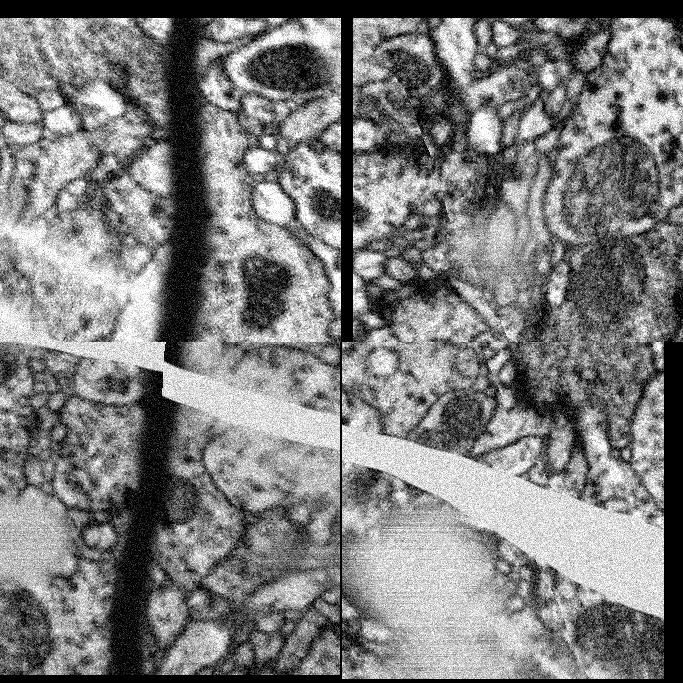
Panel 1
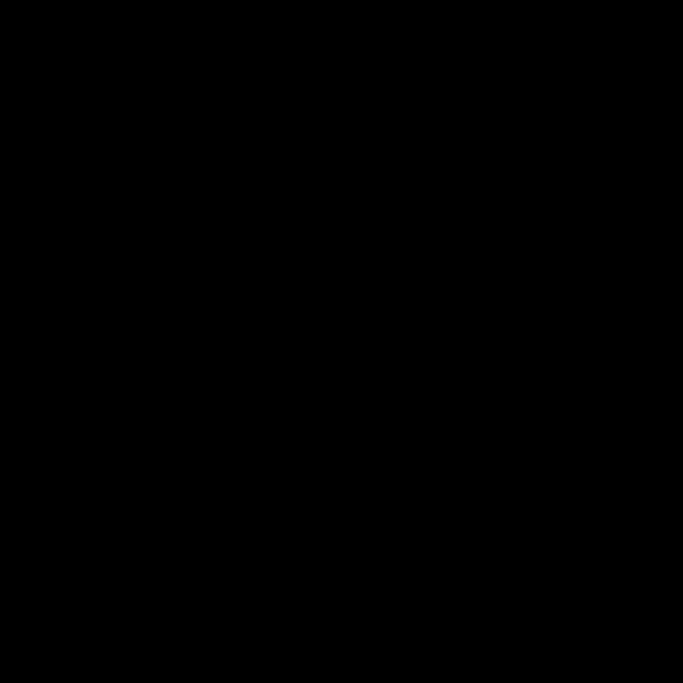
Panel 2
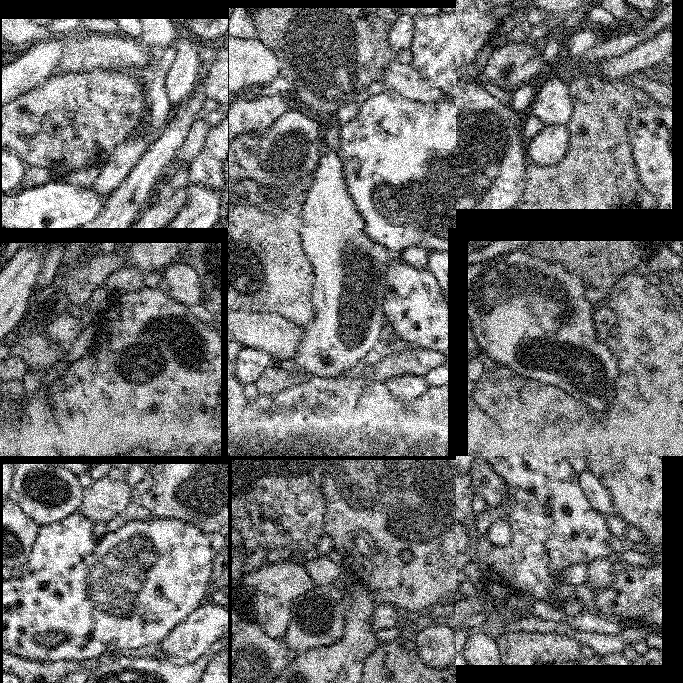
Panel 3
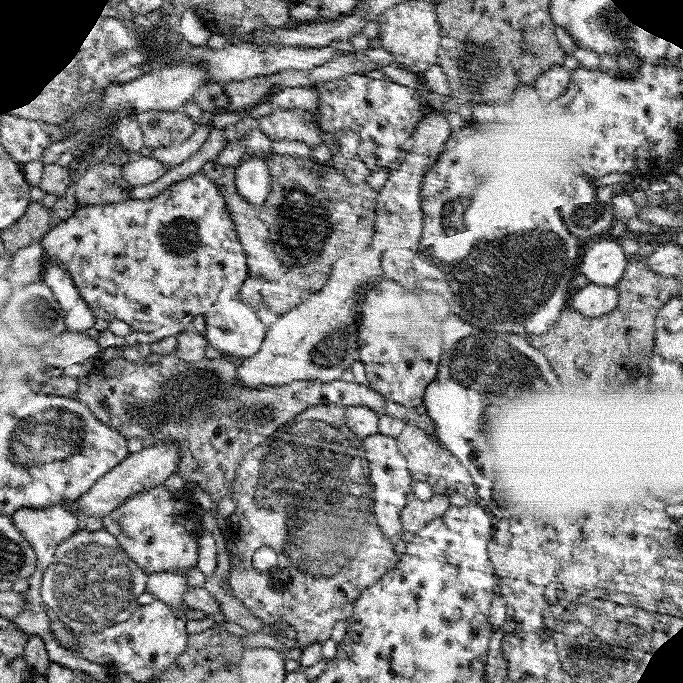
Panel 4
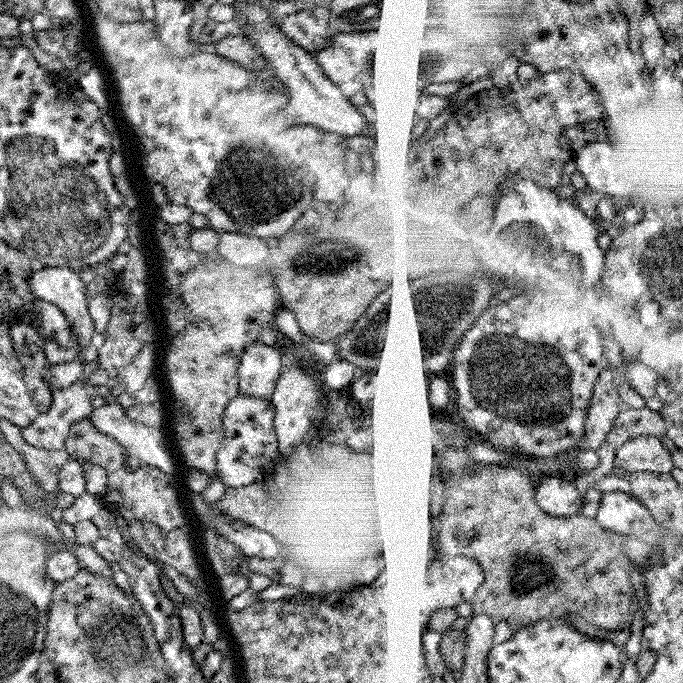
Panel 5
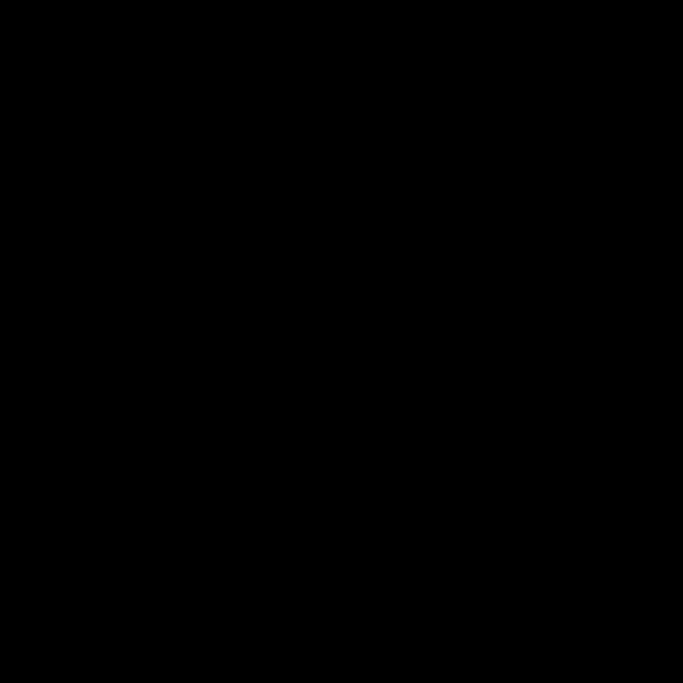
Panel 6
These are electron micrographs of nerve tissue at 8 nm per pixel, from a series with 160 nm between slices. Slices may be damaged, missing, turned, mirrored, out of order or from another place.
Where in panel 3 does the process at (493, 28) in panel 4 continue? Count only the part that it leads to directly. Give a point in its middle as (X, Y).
(333, 43)

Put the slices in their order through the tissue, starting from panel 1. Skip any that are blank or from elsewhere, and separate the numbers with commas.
1, 5, 3, 4

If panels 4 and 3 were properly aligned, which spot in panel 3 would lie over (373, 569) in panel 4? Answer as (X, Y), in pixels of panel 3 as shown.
(461, 492)

